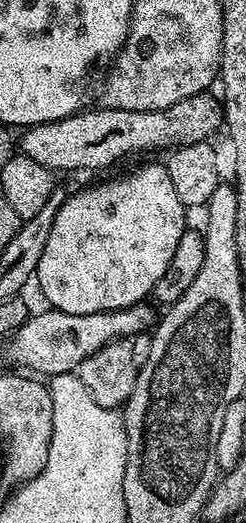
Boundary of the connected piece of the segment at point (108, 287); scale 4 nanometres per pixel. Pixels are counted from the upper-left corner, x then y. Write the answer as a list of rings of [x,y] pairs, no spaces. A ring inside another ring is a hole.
[[[161,163],[141,165],[122,177],[101,181],[90,189],[81,189],[74,197],[73,194],[66,196],[55,215],[51,235],[39,259],[35,285],[37,283],[41,288],[50,306],[71,315],[91,315],[142,304],[165,272],[159,265],[139,265],[163,261],[145,257],[145,251],[135,245],[137,241],[178,244],[181,238],[179,231],[185,231],[187,227],[161,227],[157,225],[157,219],[165,219],[165,215],[157,213],[180,201],[175,195],[175,186],[171,184],[171,175],[167,175]],[[125,273],[131,281],[131,302],[117,301],[117,277],[125,277]]]

